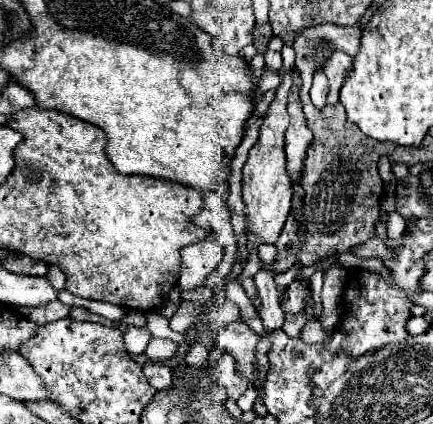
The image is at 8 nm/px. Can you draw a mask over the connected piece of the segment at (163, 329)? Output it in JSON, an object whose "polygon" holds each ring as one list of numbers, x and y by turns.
{"polygon":[[151,313,151,315,149,315,149,325,147,325,147,329,149,329,153,335,157,335,157,337,165,337,165,339,171,339,171,341,177,343,177,345,183,341,183,335,171,331,169,321,167,321,165,317,161,317,159,313]]}

